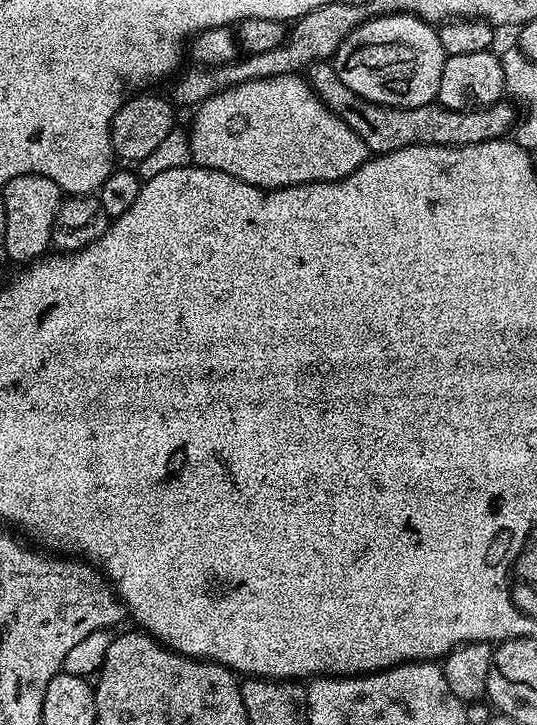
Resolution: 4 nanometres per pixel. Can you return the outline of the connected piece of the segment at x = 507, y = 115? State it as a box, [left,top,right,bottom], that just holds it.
[306,62,518,154]

